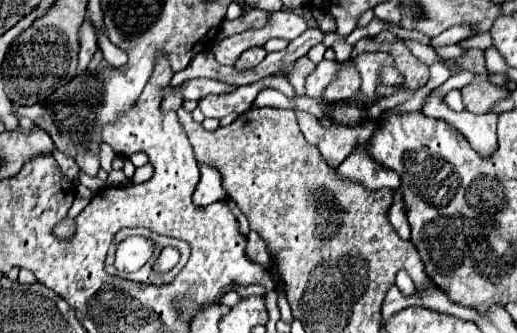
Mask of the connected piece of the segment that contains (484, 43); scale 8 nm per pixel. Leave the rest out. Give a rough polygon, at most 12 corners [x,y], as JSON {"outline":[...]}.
{"outline":[[489,33],[465,39],[459,45],[465,49],[493,47]]}

